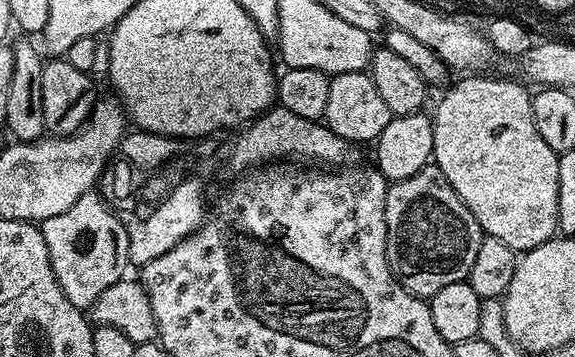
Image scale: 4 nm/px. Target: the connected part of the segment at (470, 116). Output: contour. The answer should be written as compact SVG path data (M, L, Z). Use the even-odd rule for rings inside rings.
M463 76L456 86L451 86L443 94L443 99L435 106L433 113L433 162L438 166L445 180L461 196L465 208L473 212L473 220L483 229L484 235L489 238L501 240L501 244L509 244L517 252L526 252L545 244L551 238L556 237L559 225L557 224L557 160L559 155L541 140L541 132L537 132L537 124L533 124L533 94L526 85L518 86L515 82L506 82L503 78L479 78L483 76Z

